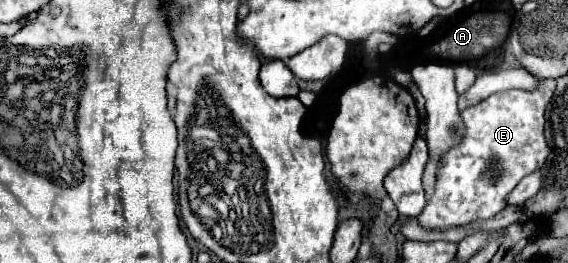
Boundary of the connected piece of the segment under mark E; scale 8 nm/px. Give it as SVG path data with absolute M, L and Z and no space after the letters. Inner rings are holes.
M538 87L536 91L508 89L464 109L462 139L442 153L436 173L436 185L424 211L416 217L424 229L450 229L472 221L490 219L506 207L508 193L526 175L538 171L550 149L544 139L544 111L552 99L552 91Z

